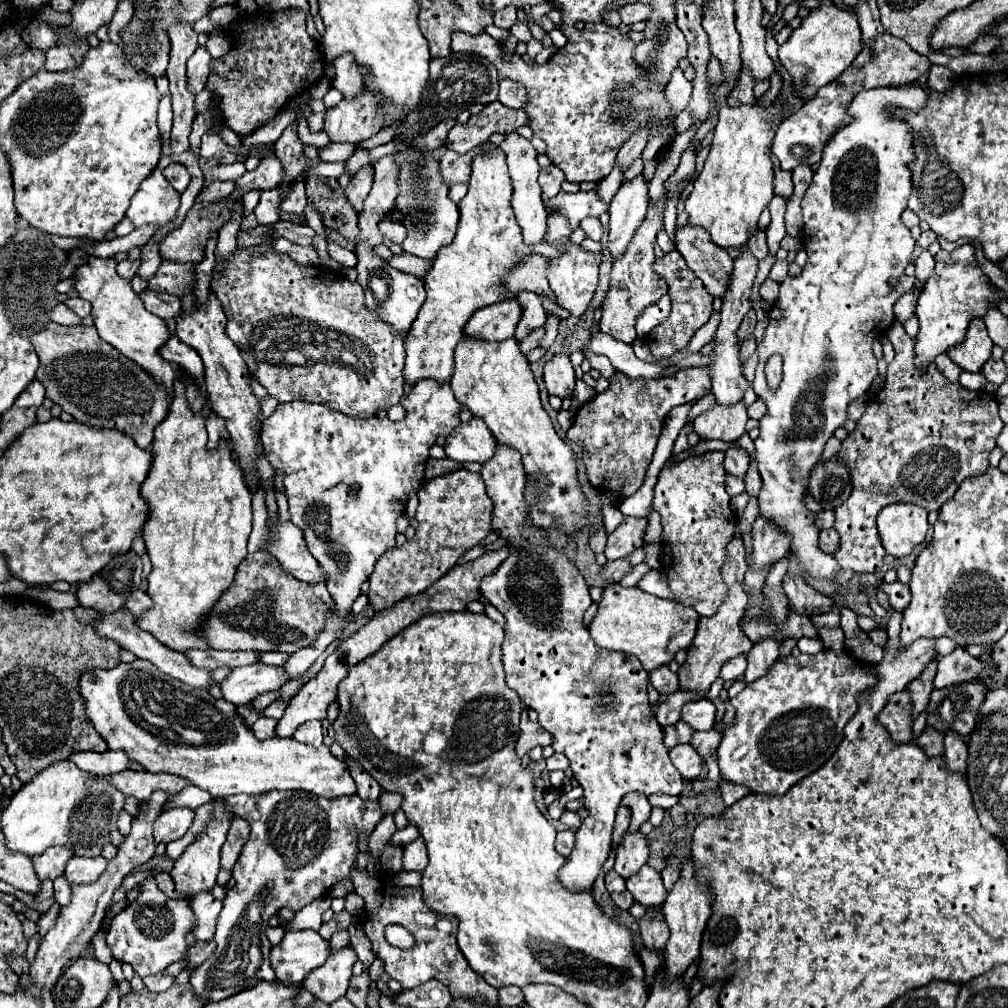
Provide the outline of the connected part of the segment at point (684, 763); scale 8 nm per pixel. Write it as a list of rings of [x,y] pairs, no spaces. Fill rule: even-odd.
[[[689,743],[687,745],[675,745],[671,749],[671,761],[677,767],[677,771],[683,775],[683,779],[687,779],[687,781],[697,779],[701,773],[703,759]]]

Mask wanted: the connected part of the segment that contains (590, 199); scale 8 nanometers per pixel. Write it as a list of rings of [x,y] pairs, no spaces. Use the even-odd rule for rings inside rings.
[[[559,191],[555,197],[543,199],[543,201],[545,201],[547,209],[565,215],[571,223],[571,229],[577,229],[581,219],[585,219],[587,215],[599,217],[609,209],[607,203],[599,201],[597,191],[589,191],[589,193],[585,193],[585,191],[579,191],[579,193]]]

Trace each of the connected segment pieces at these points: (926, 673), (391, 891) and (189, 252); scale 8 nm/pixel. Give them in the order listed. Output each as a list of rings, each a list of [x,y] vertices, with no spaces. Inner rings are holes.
[[[931,661],[923,669],[923,673],[907,685],[907,689],[911,693],[911,703],[913,703],[913,719],[927,707],[927,699],[929,699],[929,695],[933,691],[935,673],[937,673],[937,661]]]
[[[387,881],[383,887],[381,907],[375,911],[361,913],[359,923],[373,945],[373,953],[385,961],[385,973],[391,979],[397,979],[403,985],[403,989],[413,989],[429,979],[437,979],[449,987],[453,997],[471,997],[477,1003],[497,1005],[497,989],[491,987],[481,975],[477,975],[469,967],[467,959],[457,947],[457,939],[455,939],[457,919],[431,911],[423,901],[421,887],[395,887],[391,881]],[[389,923],[403,925],[415,937],[415,947],[403,951],[389,945],[383,935]]]
[[[195,203],[191,211],[187,213],[183,225],[175,231],[171,231],[161,243],[159,243],[159,255],[167,261],[187,261],[199,263],[205,253],[205,243],[209,239],[211,229],[219,229],[221,221],[207,221],[201,219],[199,213],[207,205]]]

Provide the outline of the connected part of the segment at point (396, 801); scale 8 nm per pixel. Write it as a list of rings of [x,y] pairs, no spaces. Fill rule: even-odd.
[[[383,793],[379,797],[379,807],[381,807],[383,815],[389,815],[401,807],[401,801],[403,801],[403,797],[399,793]]]

